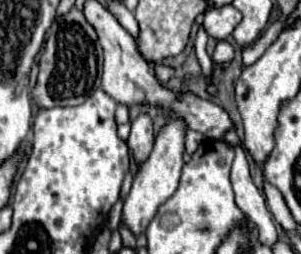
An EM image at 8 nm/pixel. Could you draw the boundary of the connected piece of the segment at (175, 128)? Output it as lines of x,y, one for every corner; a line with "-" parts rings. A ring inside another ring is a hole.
174,119
170,121
156,137
154,141
154,149
150,153
150,157
144,161
144,167
138,169
132,189
124,201
122,207
122,225
126,229
130,229
134,233
134,237
138,237
140,233
146,231
148,223
154,219
158,207
168,201
172,197
172,193
178,187
178,179
180,179
180,171
184,165
184,137
186,137
186,123
182,119

